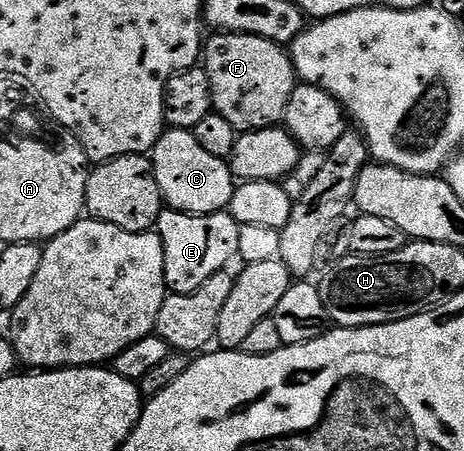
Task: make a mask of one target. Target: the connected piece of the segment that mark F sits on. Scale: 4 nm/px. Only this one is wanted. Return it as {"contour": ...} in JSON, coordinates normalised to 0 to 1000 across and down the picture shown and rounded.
{"contour":[[[459,71],[438,102],[438,153],[455,177],[463,251],[513,293],[586,288],[612,273],[619,222],[627,222],[627,204],[644,186],[616,104],[547,75]]]}

